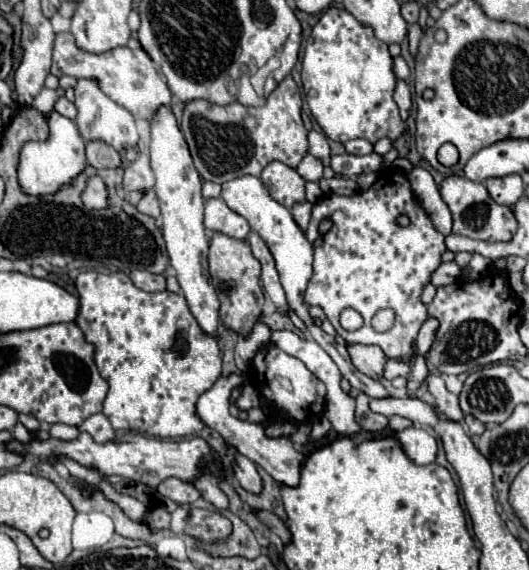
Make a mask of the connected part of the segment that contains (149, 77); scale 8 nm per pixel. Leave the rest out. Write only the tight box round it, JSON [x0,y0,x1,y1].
[51,32,171,120]

